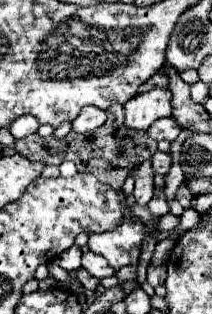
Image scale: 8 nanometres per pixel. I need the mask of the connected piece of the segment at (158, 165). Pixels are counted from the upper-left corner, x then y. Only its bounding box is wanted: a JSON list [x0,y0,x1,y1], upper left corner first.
[151,151,171,175]

